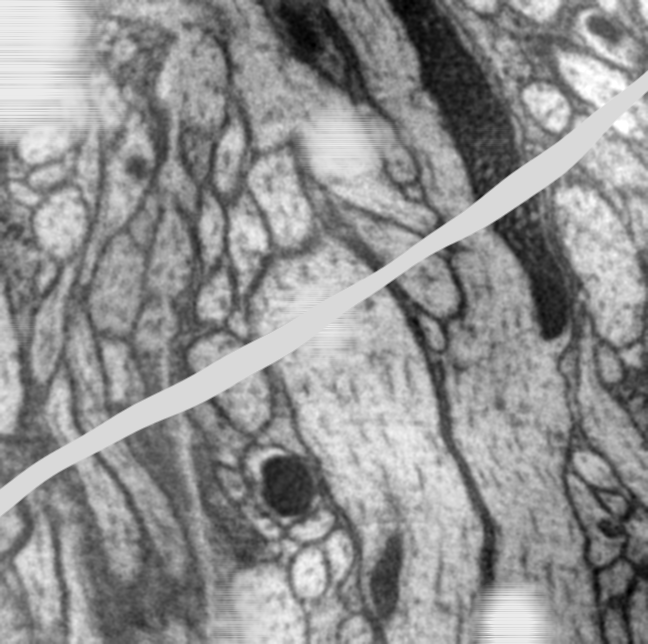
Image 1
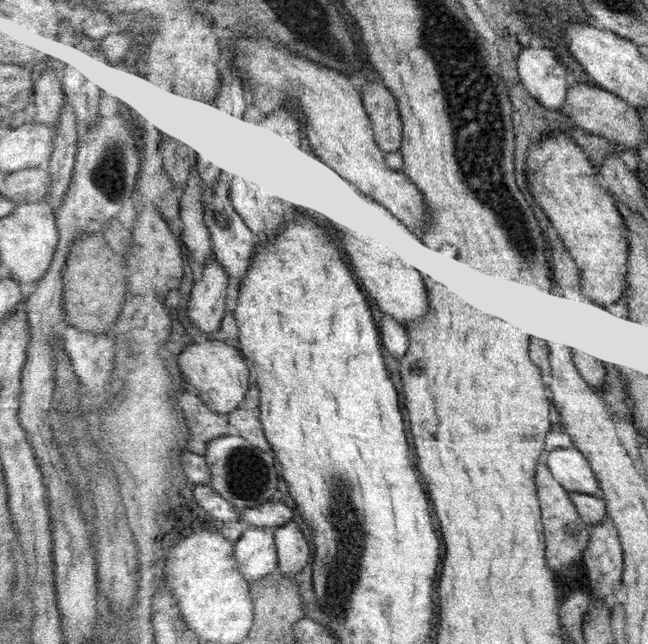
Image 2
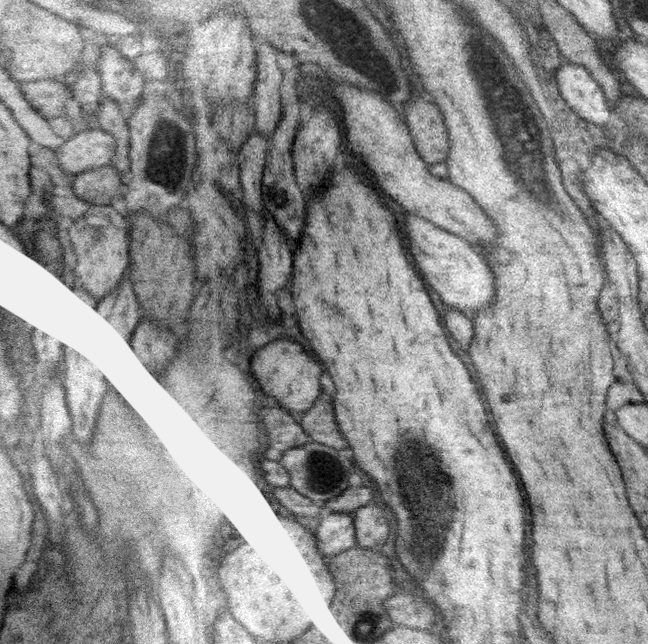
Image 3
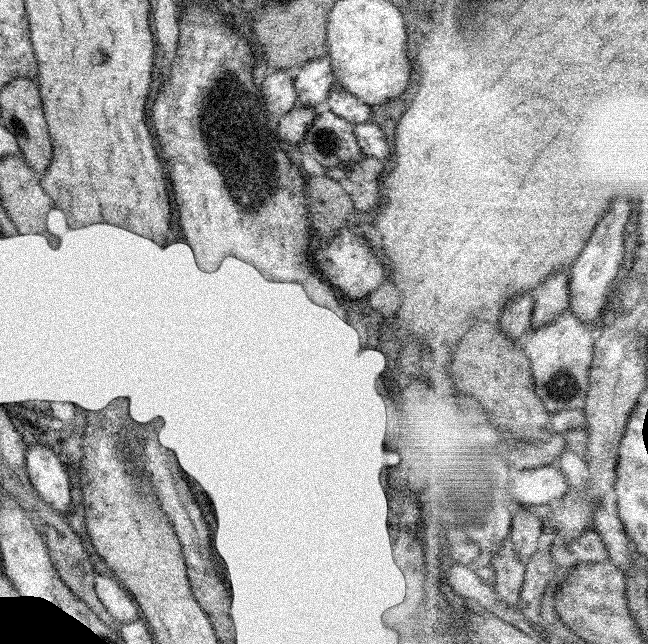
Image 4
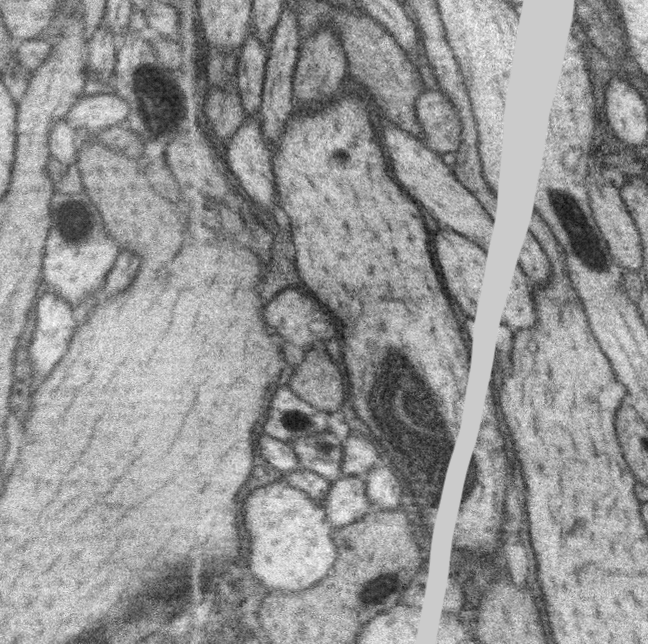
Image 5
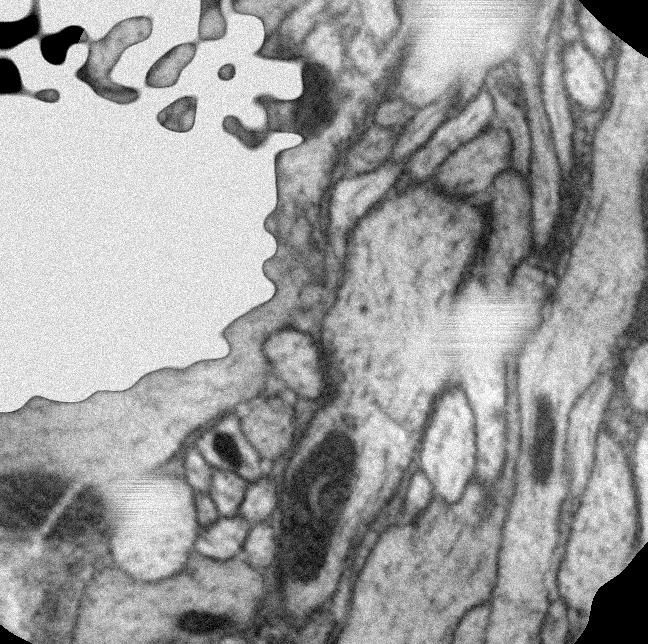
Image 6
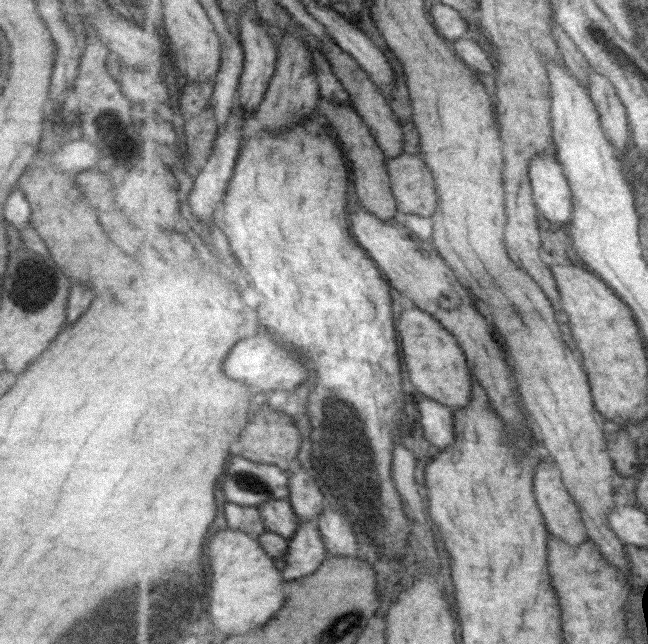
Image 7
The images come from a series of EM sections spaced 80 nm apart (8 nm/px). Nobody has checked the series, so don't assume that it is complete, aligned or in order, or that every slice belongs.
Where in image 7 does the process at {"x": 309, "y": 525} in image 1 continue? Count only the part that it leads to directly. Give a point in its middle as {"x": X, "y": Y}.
{"x": 308, "y": 502}

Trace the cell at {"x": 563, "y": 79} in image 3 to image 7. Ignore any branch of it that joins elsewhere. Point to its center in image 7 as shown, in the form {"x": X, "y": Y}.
{"x": 552, "y": 190}

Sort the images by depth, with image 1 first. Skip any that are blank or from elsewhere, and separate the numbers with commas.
1, 2, 3, 4, 5, 6, 7

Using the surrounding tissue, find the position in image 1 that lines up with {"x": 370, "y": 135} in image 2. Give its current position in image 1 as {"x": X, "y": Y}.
{"x": 388, "y": 169}

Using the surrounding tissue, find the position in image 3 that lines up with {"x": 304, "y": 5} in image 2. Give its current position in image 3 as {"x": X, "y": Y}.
{"x": 336, "y": 18}

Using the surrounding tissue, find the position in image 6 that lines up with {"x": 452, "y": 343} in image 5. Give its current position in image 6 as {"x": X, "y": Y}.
{"x": 391, "y": 471}

